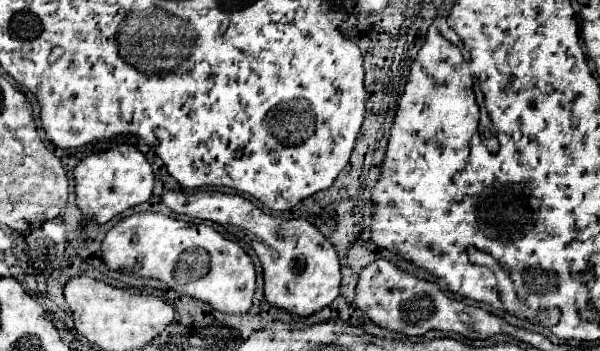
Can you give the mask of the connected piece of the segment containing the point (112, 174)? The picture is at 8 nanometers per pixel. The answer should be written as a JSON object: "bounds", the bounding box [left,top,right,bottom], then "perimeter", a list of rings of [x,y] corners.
{"bounds":[73,144,155,224],"perimeter":[[[119,144],[105,152],[83,158],[75,166],[73,174],[75,174],[75,182],[77,182],[75,184],[77,206],[85,218],[95,220],[97,224],[105,224],[113,216],[119,216],[121,212],[141,204],[141,202],[147,202],[151,198],[151,192],[155,186],[151,164],[131,144]]]}

